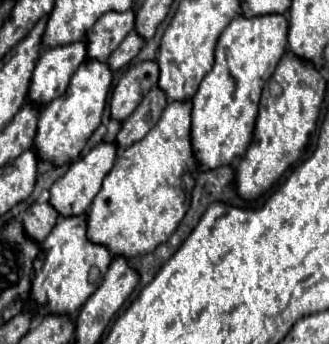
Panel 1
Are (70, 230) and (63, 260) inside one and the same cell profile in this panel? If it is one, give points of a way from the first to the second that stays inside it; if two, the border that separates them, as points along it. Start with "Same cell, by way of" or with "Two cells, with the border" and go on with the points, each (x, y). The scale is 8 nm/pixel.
Same cell, by way of (72, 249)

